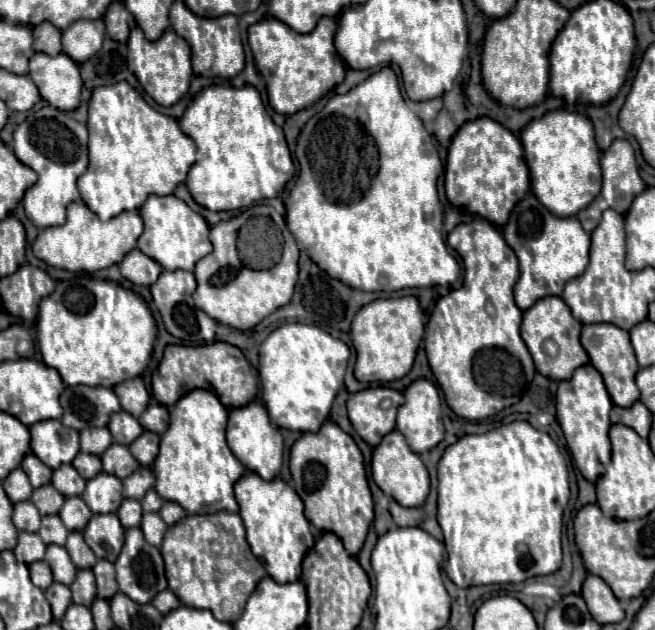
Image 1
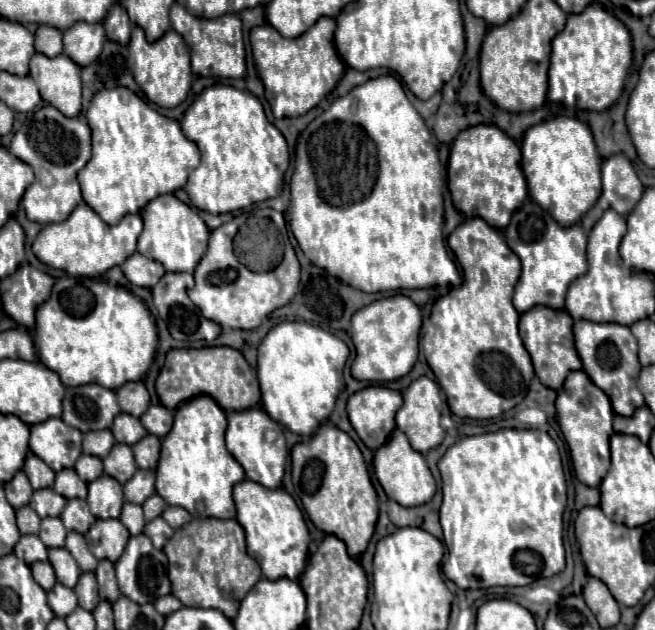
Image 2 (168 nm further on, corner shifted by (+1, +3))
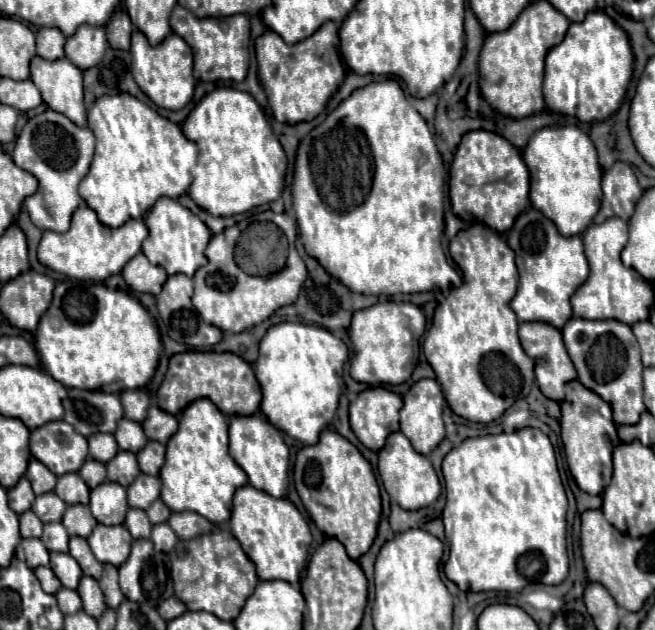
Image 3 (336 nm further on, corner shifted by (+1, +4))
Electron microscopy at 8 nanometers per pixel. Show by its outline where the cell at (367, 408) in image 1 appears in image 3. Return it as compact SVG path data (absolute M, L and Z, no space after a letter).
M370 387L350 403L350 427L364 447L380 451L386 437L398 429L402 397L384 387Z

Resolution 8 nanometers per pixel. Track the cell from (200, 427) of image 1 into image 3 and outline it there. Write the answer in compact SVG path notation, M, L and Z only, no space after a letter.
M198 399L196 403L192 403L192 407L186 407L182 411L178 419L178 431L166 443L166 461L160 469L160 481L162 481L160 499L170 507L170 511L196 511L214 525L230 521L232 497L238 487L248 483L248 477L228 455L228 417L222 415L210 399Z

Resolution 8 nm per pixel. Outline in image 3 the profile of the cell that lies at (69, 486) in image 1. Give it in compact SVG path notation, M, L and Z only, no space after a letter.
M72 473L72 475L60 475L58 477L58 485L56 485L54 493L60 495L60 499L64 499L66 505L76 505L76 503L86 505L88 503L90 489L80 479L78 473Z

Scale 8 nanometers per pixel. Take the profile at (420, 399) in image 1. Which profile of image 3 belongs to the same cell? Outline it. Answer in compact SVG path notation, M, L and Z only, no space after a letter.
M434 379L416 381L404 395L400 431L422 455L428 455L444 439L442 412L445 404L442 389Z

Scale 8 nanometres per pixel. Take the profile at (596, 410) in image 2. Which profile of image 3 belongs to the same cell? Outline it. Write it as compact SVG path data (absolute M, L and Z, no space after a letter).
M578 379L568 383L566 389L572 393L568 393L568 397L560 403L560 425L568 467L582 491L600 495L612 477L612 449L620 443L616 425L612 421L612 409L594 391L588 391Z

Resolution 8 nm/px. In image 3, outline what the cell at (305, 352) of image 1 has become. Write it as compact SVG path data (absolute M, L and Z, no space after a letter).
M306 323L272 325L260 341L260 357L254 369L264 395L260 405L262 413L290 437L306 445L316 443L320 431L336 413L346 357L348 347L344 341L324 327Z

